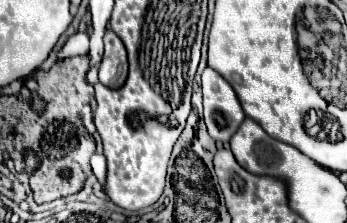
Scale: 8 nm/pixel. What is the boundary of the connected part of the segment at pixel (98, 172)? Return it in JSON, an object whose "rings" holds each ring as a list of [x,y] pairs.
{"rings":[[[102,154],[92,156],[92,170],[94,170],[94,176],[98,178],[98,182],[104,184],[104,180],[106,180],[106,158]]]}

